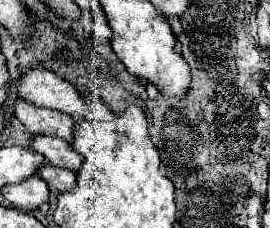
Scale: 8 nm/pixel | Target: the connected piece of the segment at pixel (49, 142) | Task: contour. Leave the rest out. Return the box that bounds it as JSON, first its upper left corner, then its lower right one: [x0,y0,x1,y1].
[31,136,83,174]

